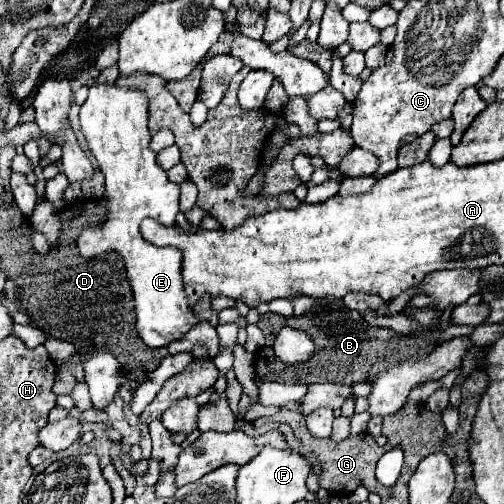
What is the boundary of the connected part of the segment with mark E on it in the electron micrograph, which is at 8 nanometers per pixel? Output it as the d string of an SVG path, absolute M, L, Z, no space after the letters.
M106 84L90 86L88 98L80 106L80 128L104 174L108 214L102 224L82 228L76 246L84 258L100 256L110 250L118 252L132 286L140 338L150 348L168 346L170 342L184 338L200 318L190 308L182 286L182 252L178 248L156 248L140 234L140 222L145 217L154 218L164 226L174 226L180 194L178 184L168 180L166 172L156 162L156 152L150 148L146 94Z

